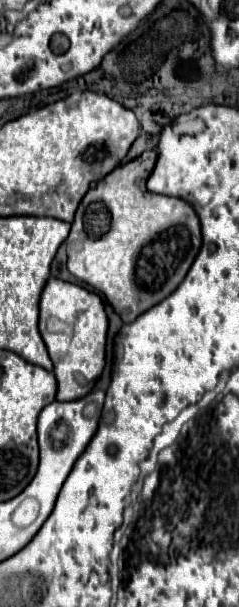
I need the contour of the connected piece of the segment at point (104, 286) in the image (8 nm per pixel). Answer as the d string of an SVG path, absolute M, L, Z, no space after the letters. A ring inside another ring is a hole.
M155 149L143 151L137 159L113 169L109 175L97 181L97 185L85 193L85 199L81 199L75 221L71 225L71 233L65 239L69 273L91 285L93 289L101 291L115 309L115 313L119 313L123 323L135 321L141 313L171 295L187 275L191 263L201 249L201 229L193 207L183 199L155 195L145 189L145 181L153 171L151 167L155 167L155 161Z

